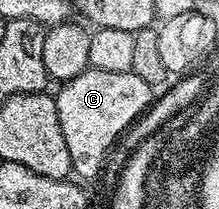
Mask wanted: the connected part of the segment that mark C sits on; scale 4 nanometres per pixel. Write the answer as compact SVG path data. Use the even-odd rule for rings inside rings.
M89 69L59 90L54 95L58 121L62 125L62 137L66 137L66 149L70 149L72 170L81 175L81 180L92 179L100 170L105 170L113 143L144 114L154 99L154 88L132 70L106 73Z

